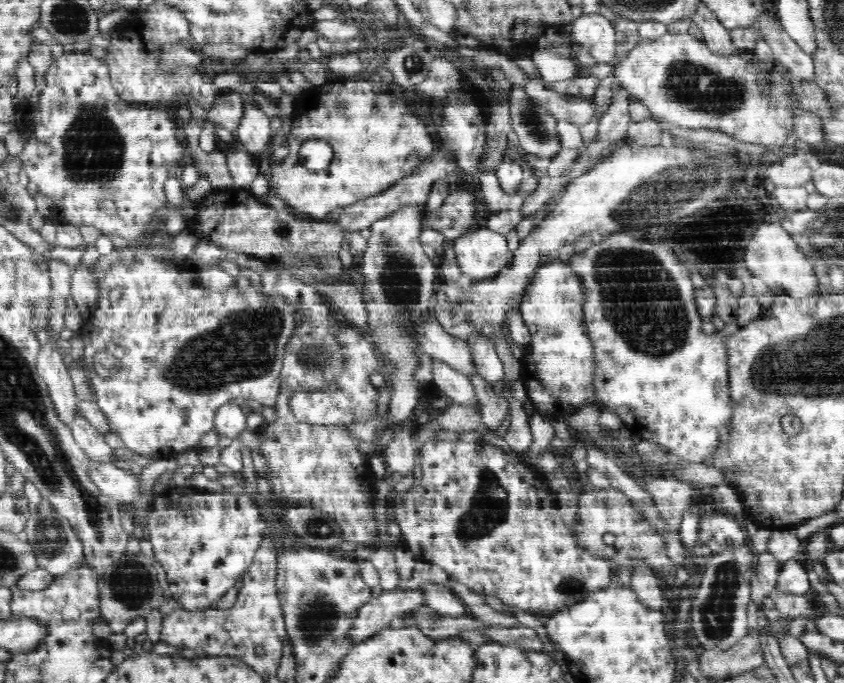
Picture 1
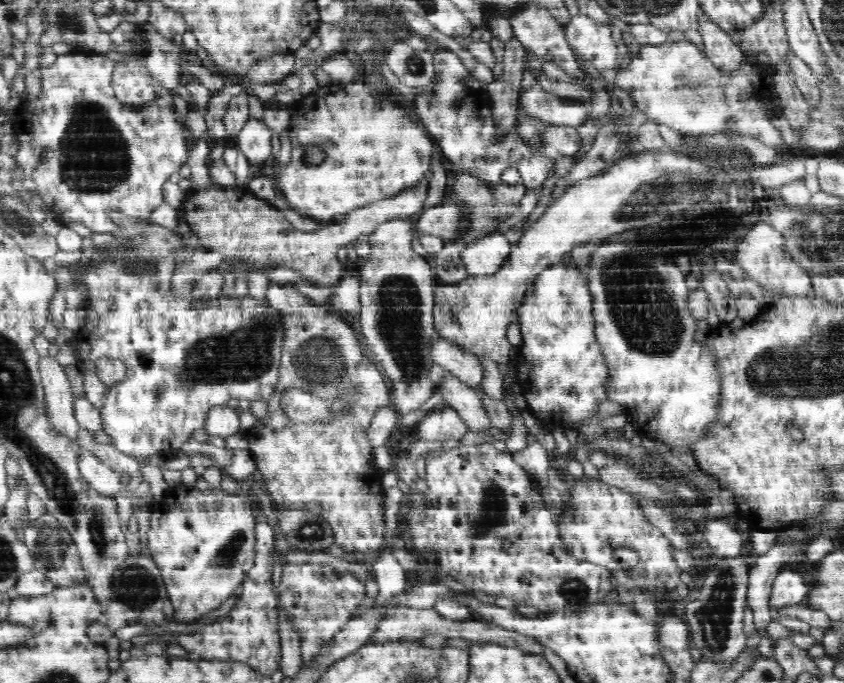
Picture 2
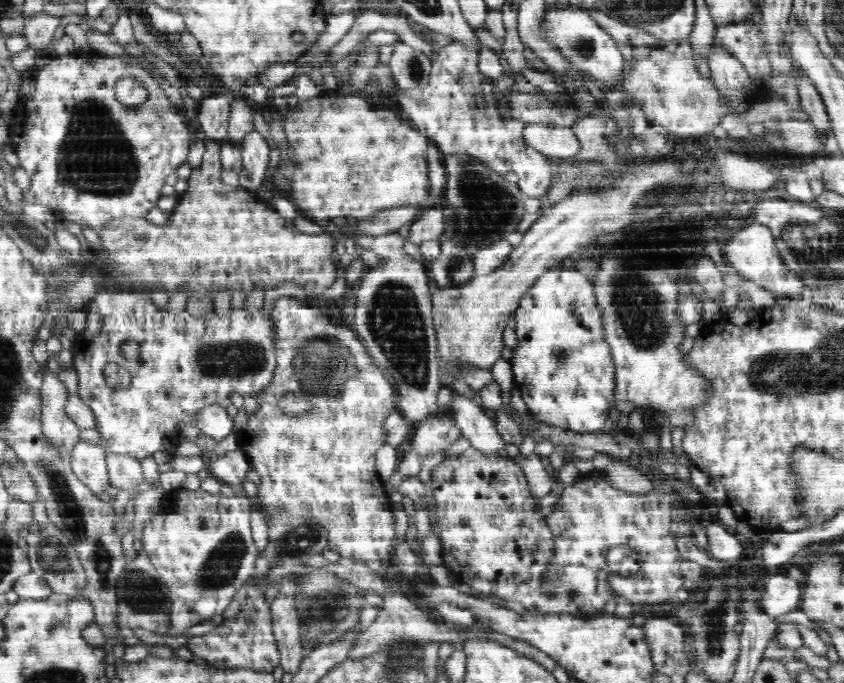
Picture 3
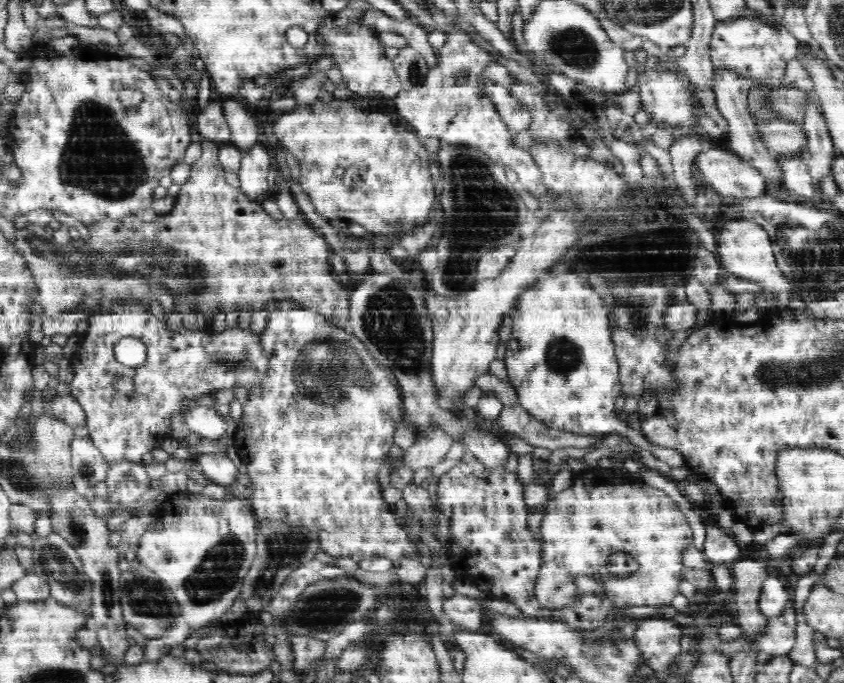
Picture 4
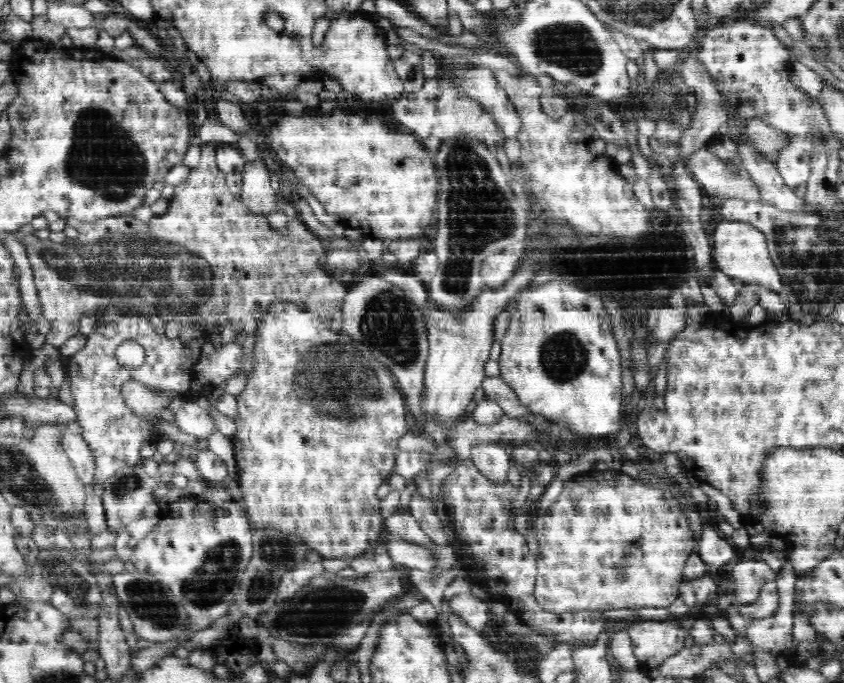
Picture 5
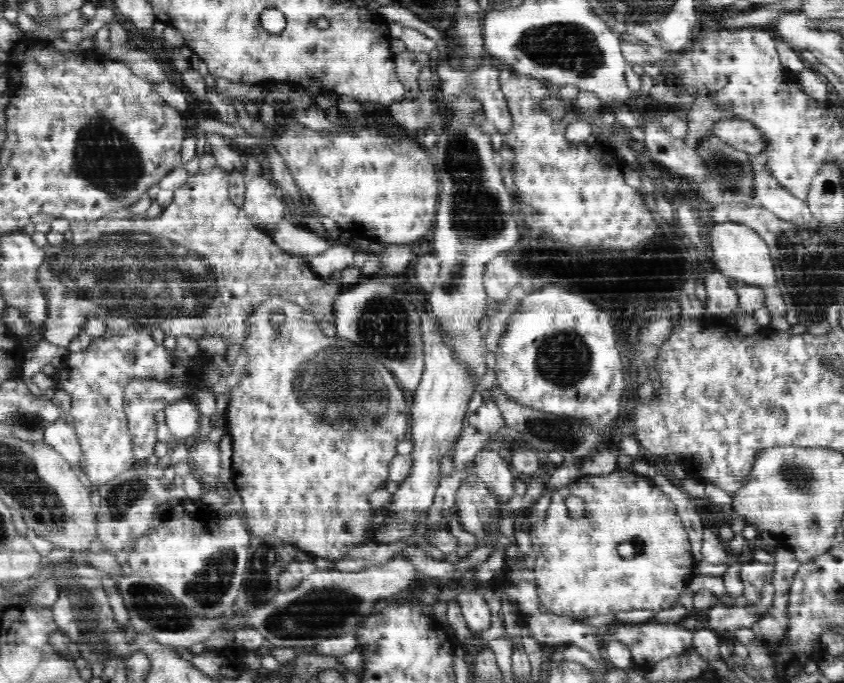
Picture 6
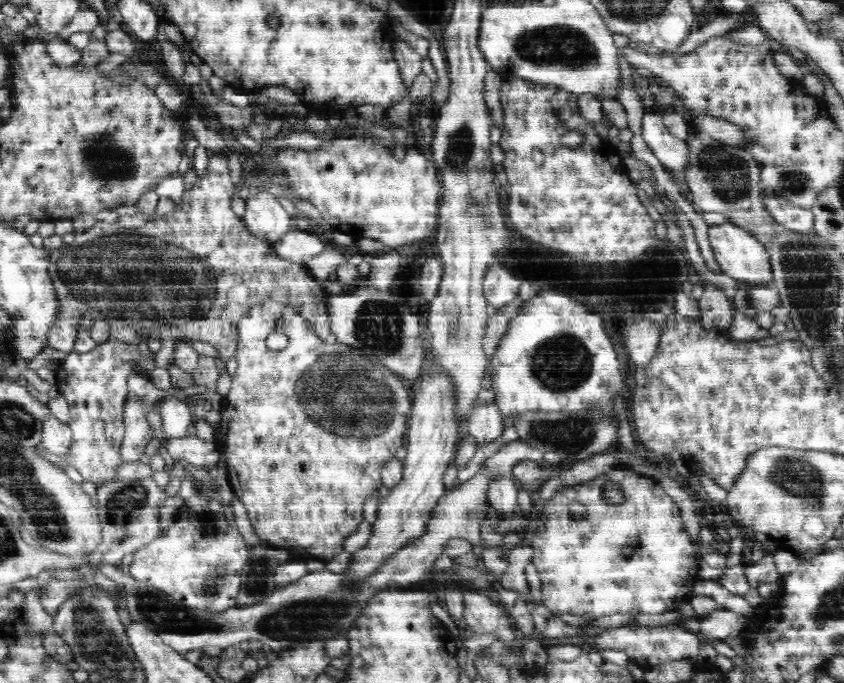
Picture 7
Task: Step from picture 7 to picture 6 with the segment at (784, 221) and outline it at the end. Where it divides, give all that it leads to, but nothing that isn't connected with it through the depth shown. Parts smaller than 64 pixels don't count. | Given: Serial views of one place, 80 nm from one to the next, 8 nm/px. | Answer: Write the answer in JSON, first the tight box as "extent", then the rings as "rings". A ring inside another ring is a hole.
{"extent":[754,167,813,226],"rings":[[[764,167],[764,172],[754,171],[754,197],[757,202],[762,205],[764,208],[770,210],[776,215],[776,218],[780,218],[780,220],[788,220],[788,222],[792,222],[794,226],[806,226],[810,220],[812,220],[813,216],[810,214],[810,210],[808,210],[809,206],[806,206],[806,202],[804,200],[800,200],[796,198],[789,190],[782,188],[779,186],[779,182],[772,176],[767,173],[767,170]]]}

